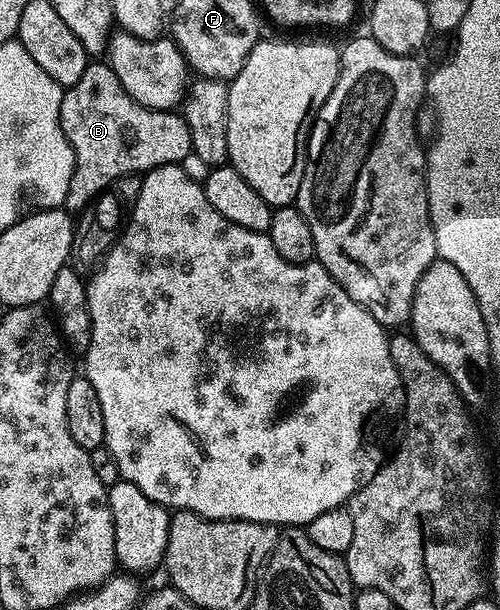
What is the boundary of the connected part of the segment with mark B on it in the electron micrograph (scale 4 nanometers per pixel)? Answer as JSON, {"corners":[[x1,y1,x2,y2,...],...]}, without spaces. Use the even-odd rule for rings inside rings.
{"corners":[[102,60,91,61,90,65,84,68,84,76,80,76,78,83,63,93,60,124,64,128,64,136,68,136,74,146,74,171,72,184,68,184,65,205,65,209,70,212,82,210,86,205,89,207,99,195,110,189,110,185,117,178,123,178,125,174,141,175,147,170,155,170,158,166,181,164,192,153,188,124,182,119,181,113,149,110,144,108,144,104,132,100,132,96,124,92,120,80,116,80,116,72,112,72,112,68]]}

